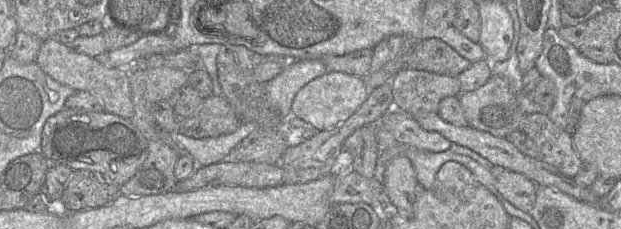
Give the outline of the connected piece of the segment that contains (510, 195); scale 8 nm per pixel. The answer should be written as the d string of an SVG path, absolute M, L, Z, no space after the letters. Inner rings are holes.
M491 166L500 194L514 207L529 213L536 199L537 184L526 176L501 166Z

